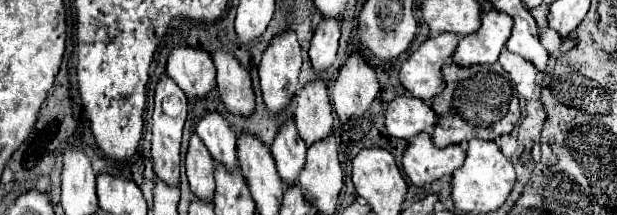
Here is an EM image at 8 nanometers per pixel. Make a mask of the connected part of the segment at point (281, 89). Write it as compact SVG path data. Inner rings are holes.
M284 30L282 34L276 34L262 52L258 66L260 86L268 112L278 114L290 104L294 92L298 90L300 66L302 58L296 32Z

